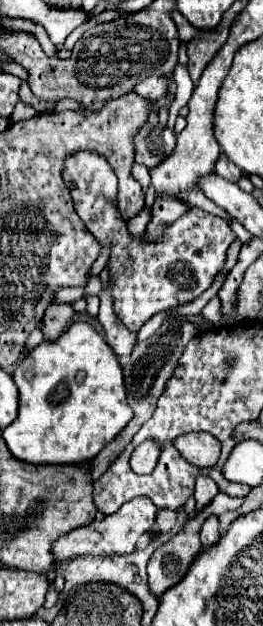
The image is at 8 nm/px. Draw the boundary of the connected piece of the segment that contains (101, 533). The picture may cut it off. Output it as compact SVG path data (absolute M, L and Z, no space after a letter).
M135 497L127 503L123 503L119 507L117 513L113 515L105 515L101 521L93 521L87 525L81 525L77 529L71 529L67 535L61 535L55 543L53 543L53 551L55 551L55 559L59 561L67 561L67 559L75 559L79 555L125 555L131 553L135 549L137 539L143 533L151 531L155 519L155 505L151 503L151 499L147 497Z

